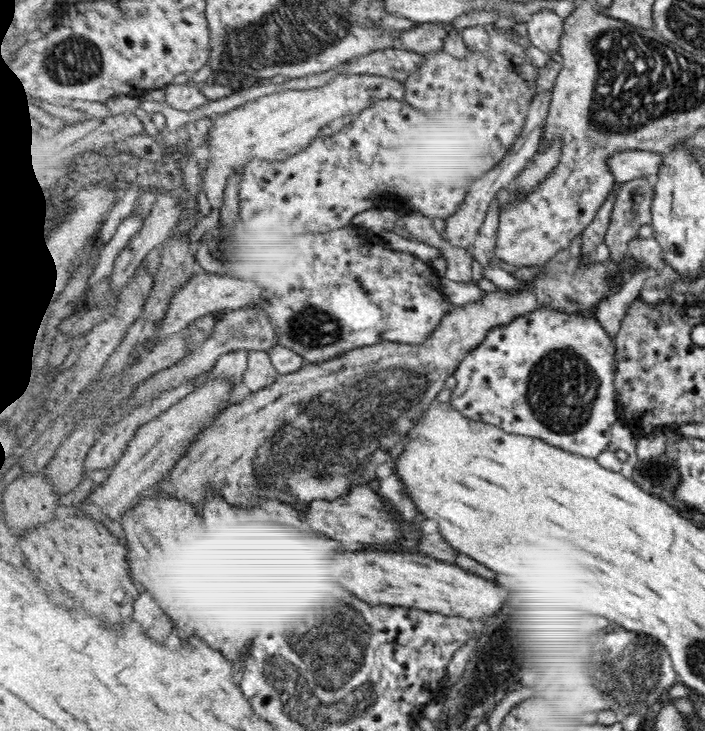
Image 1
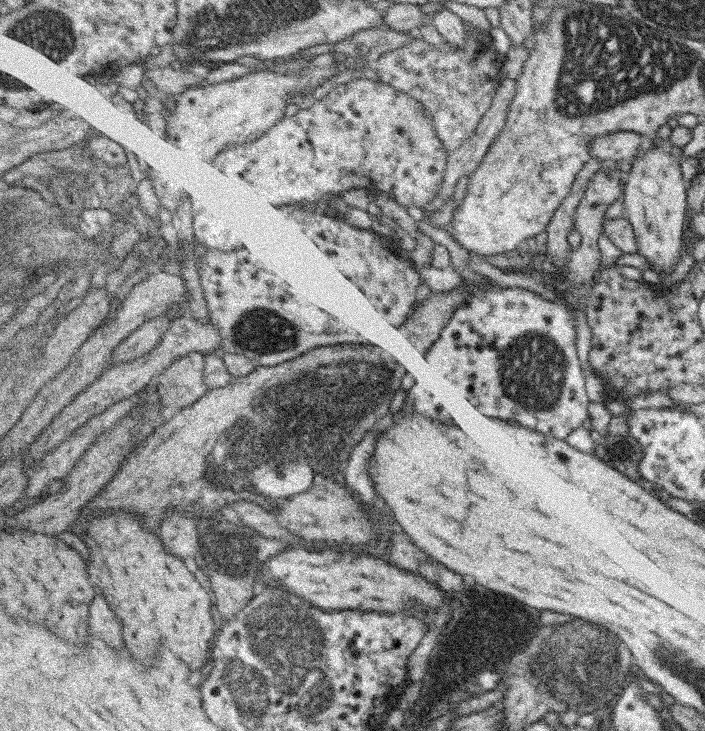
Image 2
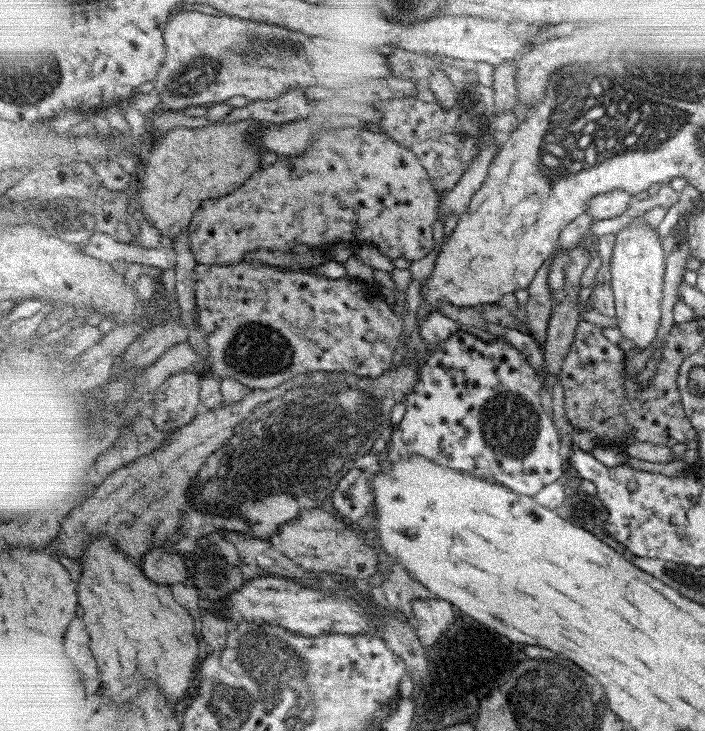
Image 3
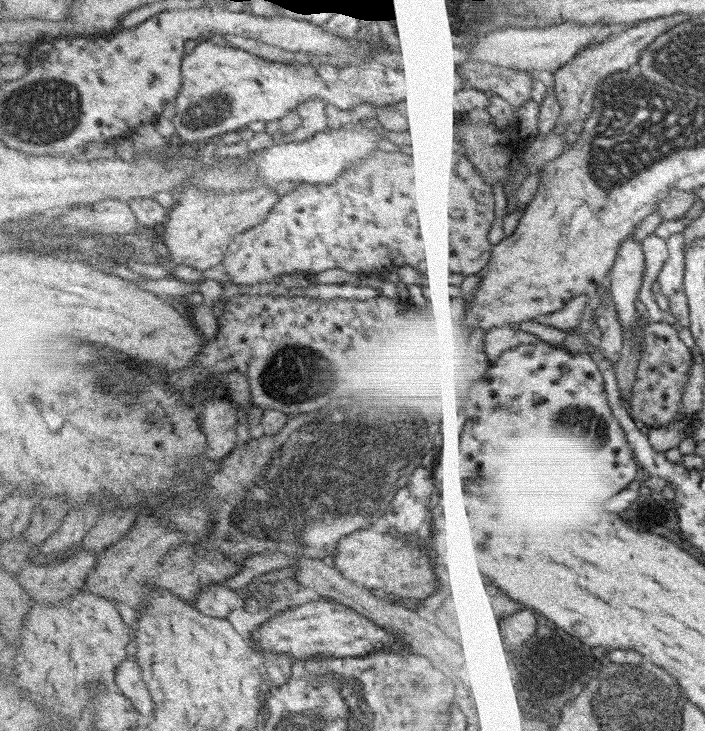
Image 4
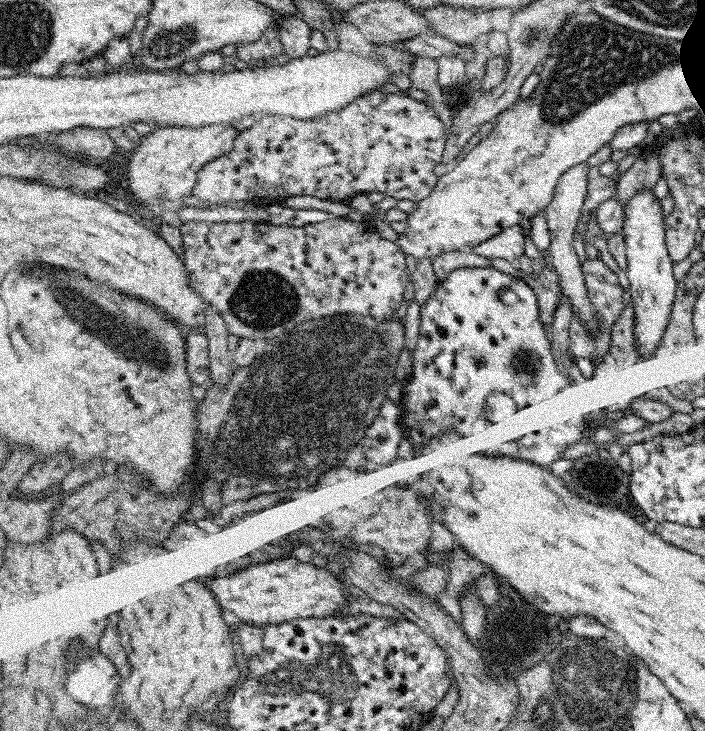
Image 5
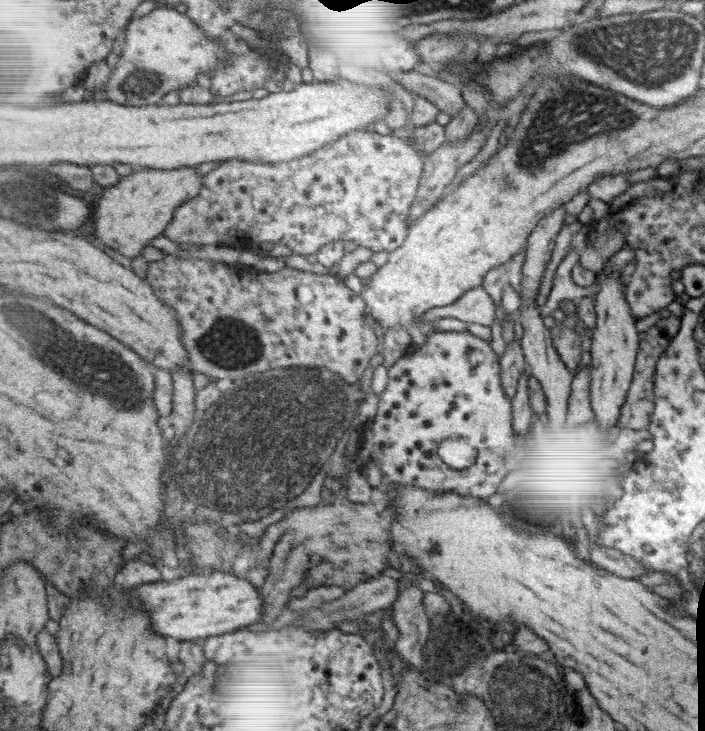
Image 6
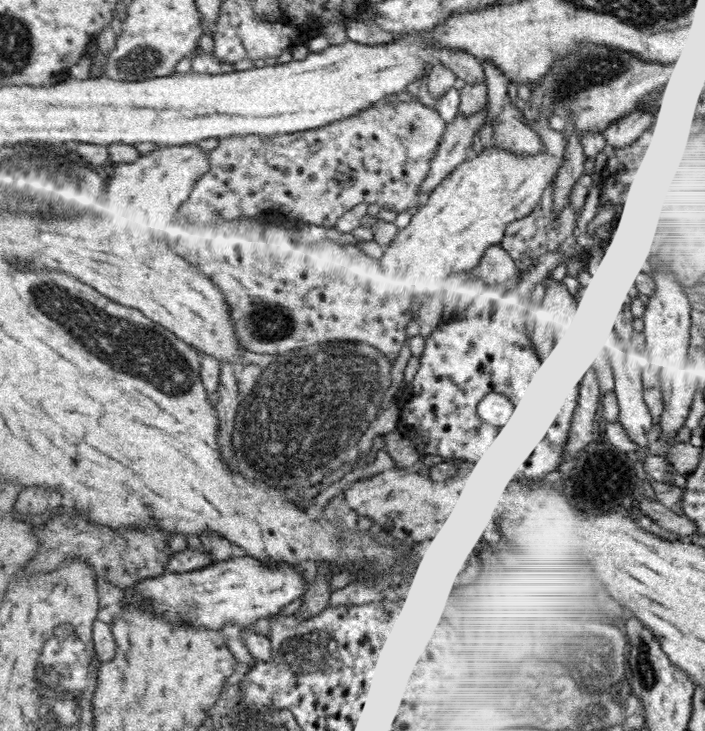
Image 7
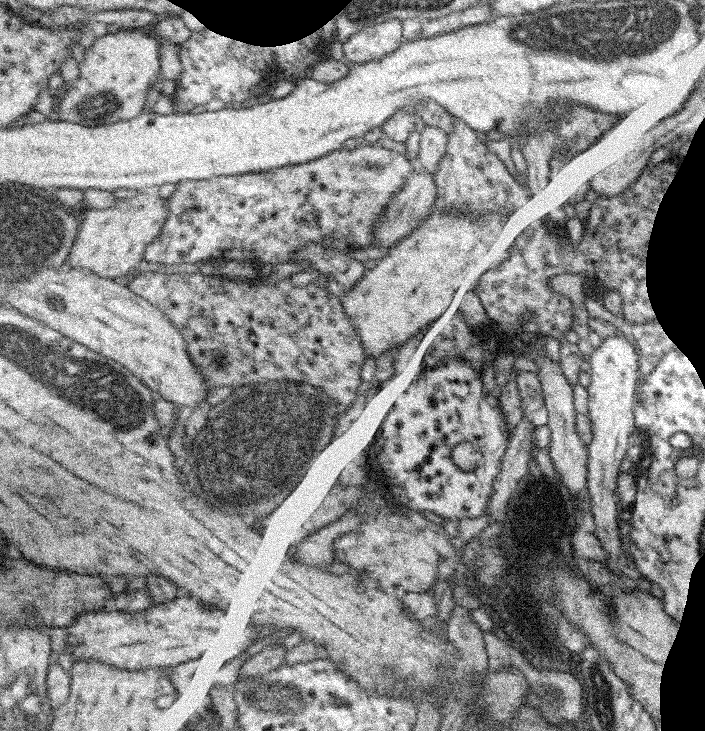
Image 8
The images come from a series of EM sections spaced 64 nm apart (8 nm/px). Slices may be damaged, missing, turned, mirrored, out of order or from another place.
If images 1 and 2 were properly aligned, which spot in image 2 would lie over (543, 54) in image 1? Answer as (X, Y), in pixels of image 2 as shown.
(513, 33)

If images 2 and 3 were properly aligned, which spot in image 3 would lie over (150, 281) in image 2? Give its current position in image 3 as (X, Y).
(143, 301)

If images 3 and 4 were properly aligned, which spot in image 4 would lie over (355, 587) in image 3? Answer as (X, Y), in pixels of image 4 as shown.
(403, 605)

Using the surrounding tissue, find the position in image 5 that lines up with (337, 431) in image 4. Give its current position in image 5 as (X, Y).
(303, 357)

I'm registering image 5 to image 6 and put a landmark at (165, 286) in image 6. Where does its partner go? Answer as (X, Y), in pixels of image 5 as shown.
(197, 249)

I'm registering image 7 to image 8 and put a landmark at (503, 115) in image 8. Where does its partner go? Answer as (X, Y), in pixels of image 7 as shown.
(542, 77)

